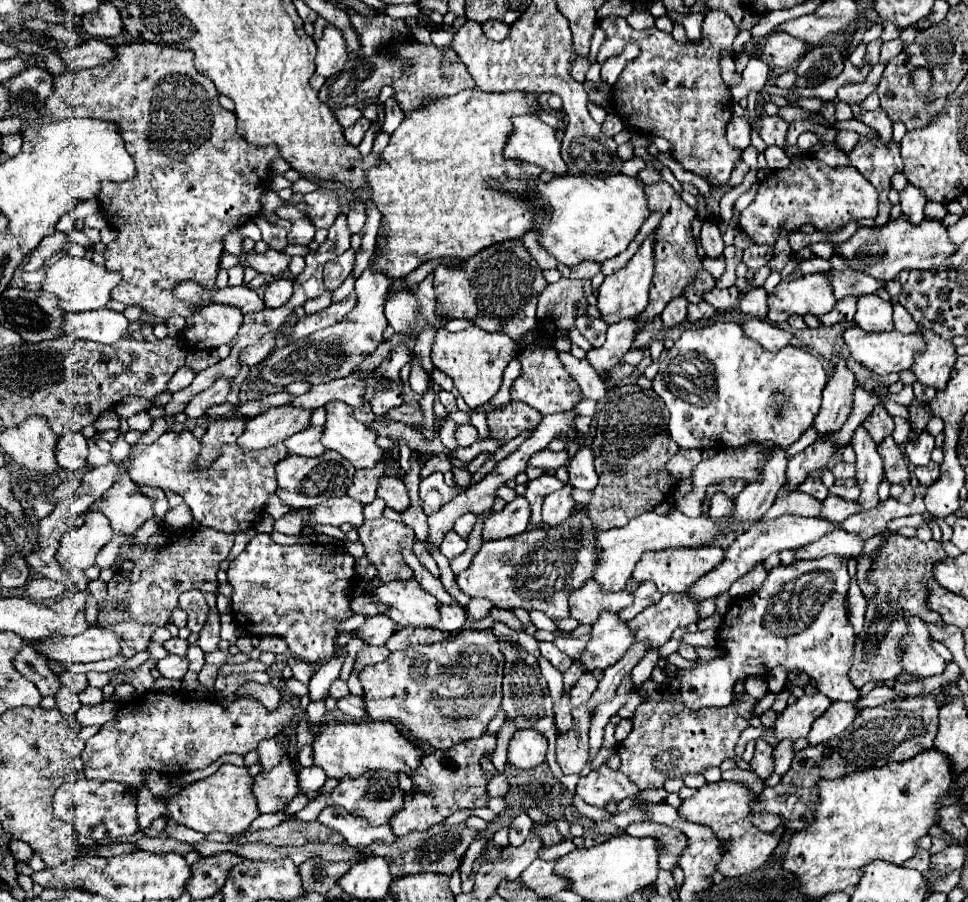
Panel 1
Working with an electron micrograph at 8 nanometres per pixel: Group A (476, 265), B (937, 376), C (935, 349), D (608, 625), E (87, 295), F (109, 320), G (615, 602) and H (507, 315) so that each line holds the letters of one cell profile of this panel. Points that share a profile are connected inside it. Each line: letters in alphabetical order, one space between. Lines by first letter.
A H
B C
D
E
F
G

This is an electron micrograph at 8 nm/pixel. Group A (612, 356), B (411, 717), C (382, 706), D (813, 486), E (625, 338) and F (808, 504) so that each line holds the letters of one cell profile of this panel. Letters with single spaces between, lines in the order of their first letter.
A E
B C
D
F

